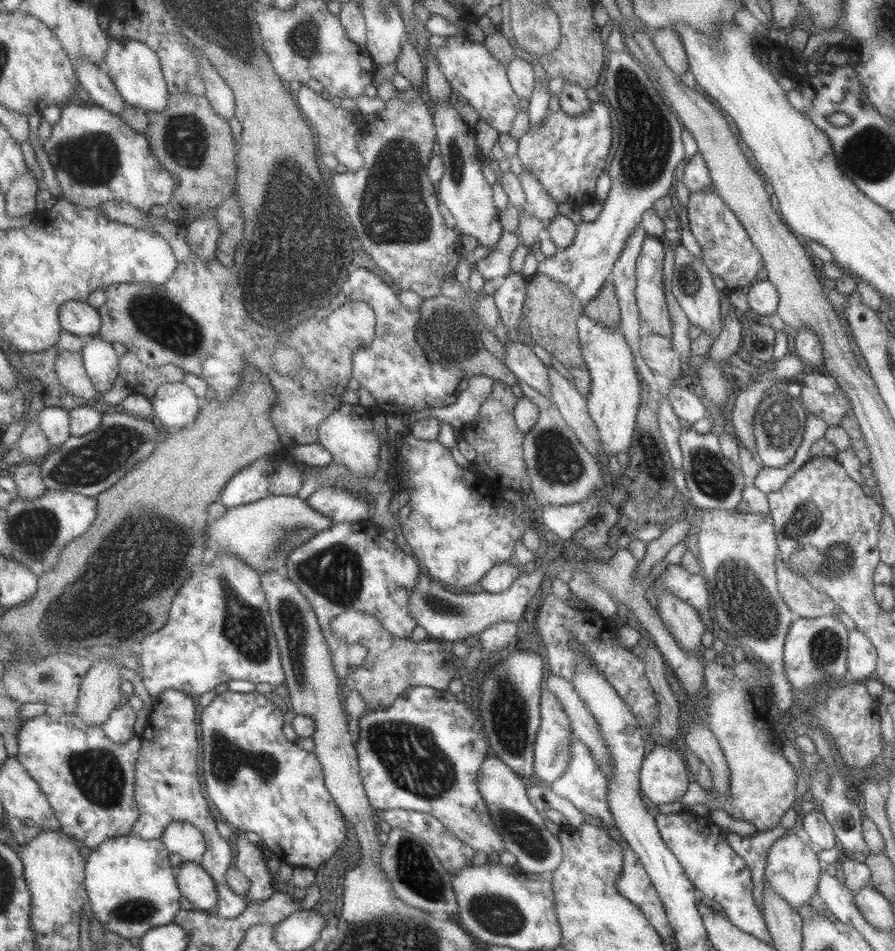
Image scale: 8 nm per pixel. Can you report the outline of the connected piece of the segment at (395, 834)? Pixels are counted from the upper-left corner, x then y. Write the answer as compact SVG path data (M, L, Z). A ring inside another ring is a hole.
M392 827L385 847L381 849L381 871L393 884L397 896L412 907L429 912L459 914L459 904L454 891L452 876L441 863L433 847L420 836L408 830Z

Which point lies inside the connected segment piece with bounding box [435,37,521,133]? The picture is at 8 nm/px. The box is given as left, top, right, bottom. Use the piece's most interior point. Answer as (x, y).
(473, 71)

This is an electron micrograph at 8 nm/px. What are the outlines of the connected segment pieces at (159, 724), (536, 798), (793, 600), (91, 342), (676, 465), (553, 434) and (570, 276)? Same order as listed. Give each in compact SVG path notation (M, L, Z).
M169 688L157 698L155 704L155 712L150 714L147 728L141 733L143 738L142 752L138 764L136 765L136 799L140 809L140 818L132 832L145 840L161 839L167 826L177 822L177 820L185 820L191 822L201 829L206 836L207 852L204 856L202 865L207 872L218 882L217 891L219 891L219 903L215 911L217 916L225 919L233 919L241 916L243 911L248 907L248 898L235 894L233 890L226 884L226 875L233 862L233 847L229 843L229 839L223 838L217 830L217 820L211 814L208 798L203 794L203 784L199 778L199 728L197 728L197 702L191 695L186 692Z
M530 786L529 794L531 803L542 813L547 810L555 810L561 813L565 818L565 824L578 827L584 822L584 815L575 808L575 804L559 796L551 787Z
M785 561L777 563L777 566L776 581L781 584L777 590L794 618L817 618L837 611L831 597L811 587L809 581L787 567Z
M95 338L84 340L82 348L83 358L86 371L100 395L107 393L111 387L115 386L120 376L120 357L117 356L113 344L103 338Z
M665 396L658 397L658 427L669 452L672 470L682 469L682 454L678 445L681 427L684 423L672 412Z
M519 380L519 386L523 388L523 394L540 407L540 419L524 440L524 456L536 504L542 508L547 505L571 505L585 501L591 491L600 490L604 486L599 464L575 437L575 430L569 426L552 398L543 396L523 380Z
M627 49L611 51L610 58L607 59L607 67L605 67L605 82L603 82L602 88L605 98L615 112L617 132L619 133L619 146L616 148L615 156L611 158L611 166L607 169L610 179L607 197L596 220L593 222L581 221L576 225L573 244L569 248L557 249L553 256L547 257L538 264L537 271L551 279L566 283L583 306L593 300L605 283L609 281L611 268L614 267L615 260L623 250L623 243L627 242L631 231L639 225L641 214L645 210L651 209L655 200L667 194L673 184L675 166L679 164L685 154L681 140L682 124L666 103L648 70Z

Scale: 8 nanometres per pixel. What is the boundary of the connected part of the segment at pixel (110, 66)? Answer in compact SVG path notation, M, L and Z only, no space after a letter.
M130 38L111 40L111 48L107 51L105 70L114 80L126 103L139 107L147 113L163 112L170 103L170 89L162 70L162 61L158 52L143 41Z

